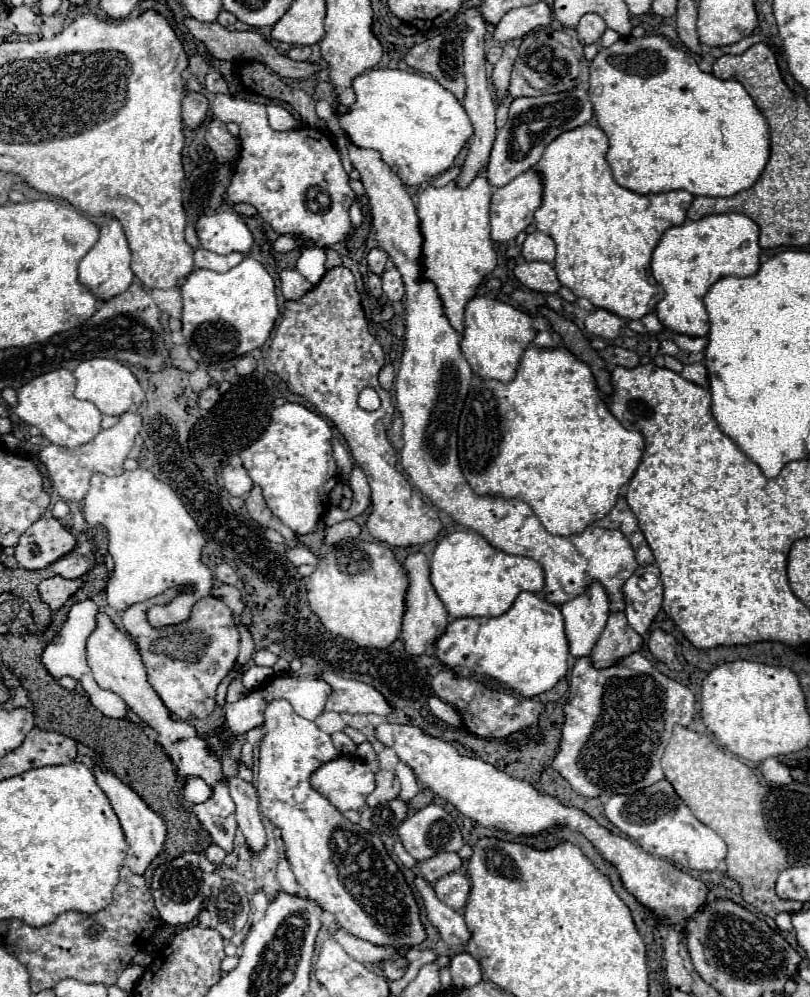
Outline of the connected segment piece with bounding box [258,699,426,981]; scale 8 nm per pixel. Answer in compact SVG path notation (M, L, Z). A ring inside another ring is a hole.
M276 699L268 703L264 711L264 719L266 719L264 723L266 735L260 743L260 761L258 761L260 809L262 815L276 829L280 829L286 847L286 857L290 861L298 885L302 885L308 899L314 899L318 905L322 905L324 911L330 911L350 935L356 935L374 945L394 945L402 953L402 957L394 961L386 961L382 965L382 971L384 977L390 981L400 979L408 967L408 961L404 957L406 949L426 939L422 921L418 917L418 905L414 901L410 887L406 885L396 863L388 857L380 837L374 833L366 833L366 829L362 829L360 825L350 823L322 793L310 787L310 775L324 763L338 757L338 751L334 749L330 735L318 729L314 721L300 717L284 699Z

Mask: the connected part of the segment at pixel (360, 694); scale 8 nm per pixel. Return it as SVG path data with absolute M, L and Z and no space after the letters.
M322 673L324 681L332 685L332 695L326 703L324 711L336 711L336 713L376 713L376 715L390 715L394 709L382 693L368 683L344 679L340 675Z

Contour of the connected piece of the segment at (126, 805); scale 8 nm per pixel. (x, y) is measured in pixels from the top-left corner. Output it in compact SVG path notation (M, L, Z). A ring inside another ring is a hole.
M96 769L94 771L96 775L96 781L100 785L100 789L106 793L106 797L110 799L110 805L114 807L118 819L120 819L120 825L126 833L126 841L130 845L128 849L128 855L126 855L126 865L136 873L136 875L142 875L146 871L146 867L152 863L152 859L159 855L162 851L162 845L164 845L164 839L166 839L166 825L164 821L126 785L122 783L116 775L108 773L108 771L100 771Z

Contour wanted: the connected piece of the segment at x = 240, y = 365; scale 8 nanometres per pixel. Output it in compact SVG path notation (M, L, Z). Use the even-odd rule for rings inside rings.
M242 355L236 361L236 371L238 375L250 375L256 369L256 359L252 355Z

